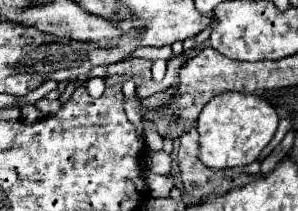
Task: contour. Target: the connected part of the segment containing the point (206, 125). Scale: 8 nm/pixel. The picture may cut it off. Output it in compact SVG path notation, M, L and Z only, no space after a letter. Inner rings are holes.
M221 92L211 98L199 114L199 160L209 168L245 166L259 158L261 150L271 142L279 124L279 116L265 98L245 92Z

